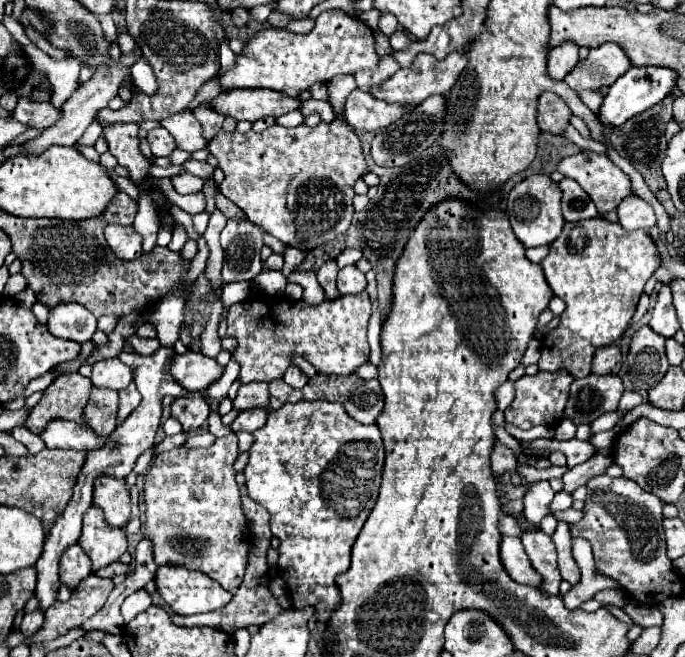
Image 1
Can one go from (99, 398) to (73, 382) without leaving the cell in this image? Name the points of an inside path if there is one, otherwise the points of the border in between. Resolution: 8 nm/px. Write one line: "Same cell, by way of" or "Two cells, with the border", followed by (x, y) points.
Two cells, with the border (86, 424), (85, 410), (87, 404), (89, 404), (90, 391), (91, 386), (93, 384)

